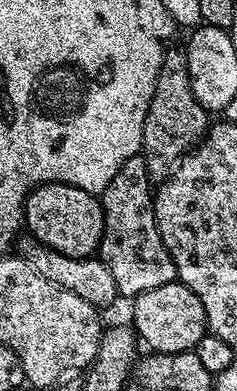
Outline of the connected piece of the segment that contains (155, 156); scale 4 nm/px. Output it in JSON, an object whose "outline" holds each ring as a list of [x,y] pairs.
{"outline":[[[168,49],[155,81],[155,91],[149,100],[149,112],[145,112],[143,125],[142,156],[152,179],[163,180],[179,165],[183,155],[191,153],[203,141],[209,129],[208,111],[193,96],[189,80],[189,64],[182,49]]]}

